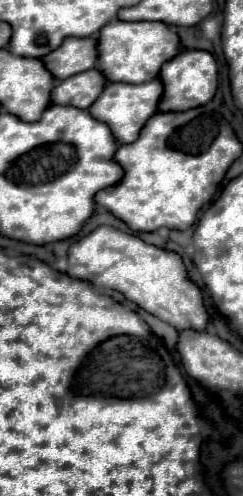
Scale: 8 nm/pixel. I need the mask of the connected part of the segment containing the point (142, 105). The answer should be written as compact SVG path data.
M156 78L152 82L144 82L144 84L110 82L110 84L106 84L104 92L100 94L96 104L92 104L92 108L88 112L96 120L102 120L112 128L112 134L116 136L118 144L130 144L130 142L138 140L144 124L158 112L158 104L160 104L162 94L164 94L164 86L162 86L160 78Z

